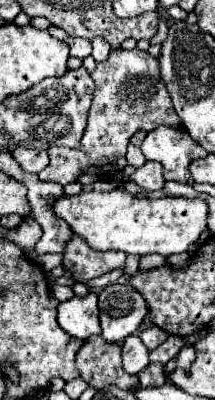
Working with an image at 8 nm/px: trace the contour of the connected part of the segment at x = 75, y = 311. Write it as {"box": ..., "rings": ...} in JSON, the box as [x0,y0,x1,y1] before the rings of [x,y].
{"box":[58,293,100,341],"rings":[[[88,293],[86,297],[74,297],[58,305],[58,325],[72,337],[86,341],[92,335],[100,335],[98,323],[98,297]]]}

